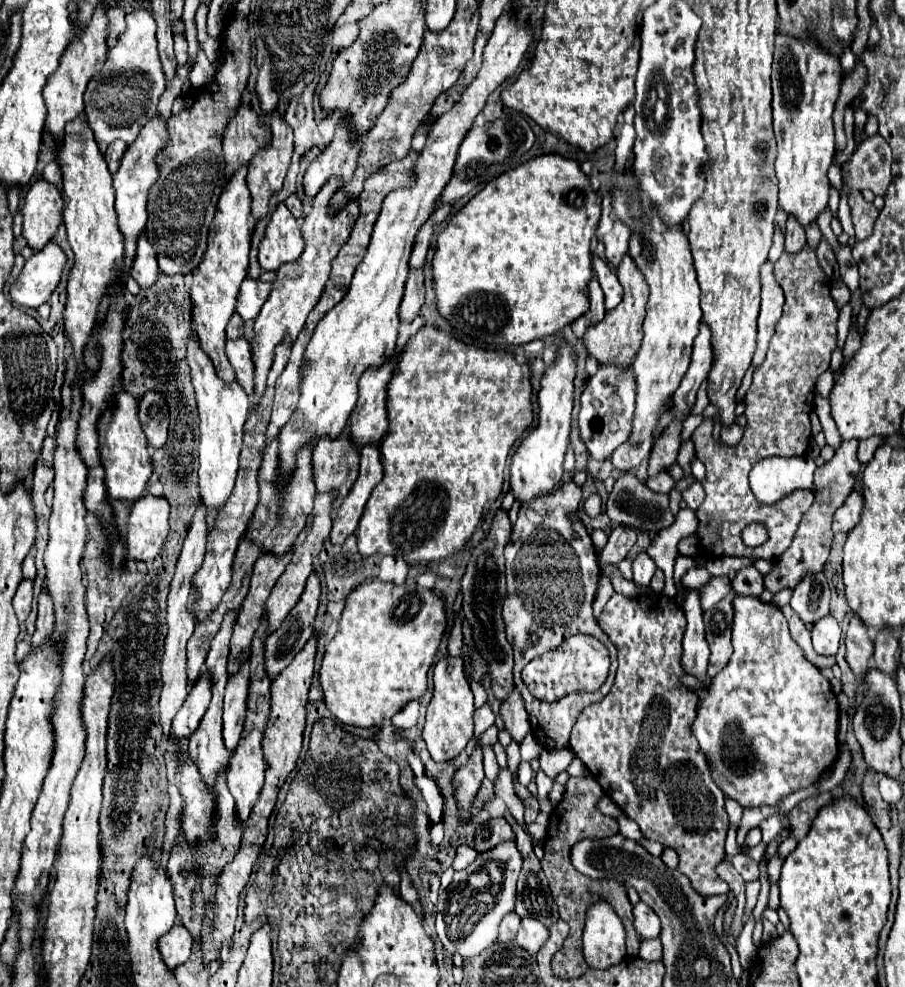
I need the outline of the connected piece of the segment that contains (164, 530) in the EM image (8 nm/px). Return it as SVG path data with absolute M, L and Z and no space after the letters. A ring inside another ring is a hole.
M144 495L132 503L126 533L128 559L152 561L168 535L168 501L164 497Z

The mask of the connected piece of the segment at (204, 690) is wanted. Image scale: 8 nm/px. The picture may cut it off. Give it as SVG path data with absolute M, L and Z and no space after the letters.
M202 673L202 677L190 689L182 709L172 719L172 729L170 729L172 739L176 741L188 739L198 729L198 723L208 709L208 701L210 701L210 681L208 673Z

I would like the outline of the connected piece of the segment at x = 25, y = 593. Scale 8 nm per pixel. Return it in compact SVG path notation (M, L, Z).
M24 579L16 591L16 597L14 597L14 609L16 609L16 615L18 615L18 621L24 623L30 609L32 609L32 579Z

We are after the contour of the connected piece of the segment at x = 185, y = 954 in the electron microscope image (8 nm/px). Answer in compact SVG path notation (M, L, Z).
M174 925L158 941L158 951L168 969L174 969L180 963L184 963L190 957L190 947L192 947L192 935L182 925Z

